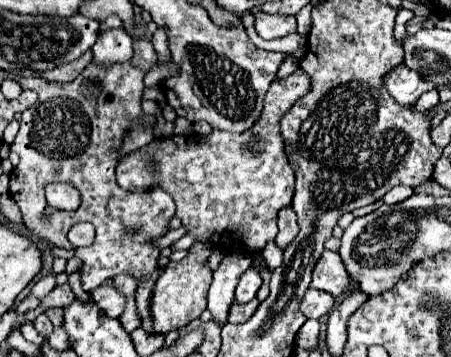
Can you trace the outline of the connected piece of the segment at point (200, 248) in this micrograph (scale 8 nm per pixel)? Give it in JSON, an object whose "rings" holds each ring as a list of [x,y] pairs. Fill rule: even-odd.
{"rings":[[[194,243],[182,261],[168,263],[162,269],[160,279],[154,283],[152,297],[150,297],[150,309],[152,309],[150,317],[156,333],[168,333],[172,329],[180,329],[190,321],[198,319],[200,313],[206,309],[208,287],[212,283],[212,269],[206,265],[206,259],[210,253],[212,249],[208,249],[208,245]]]}

